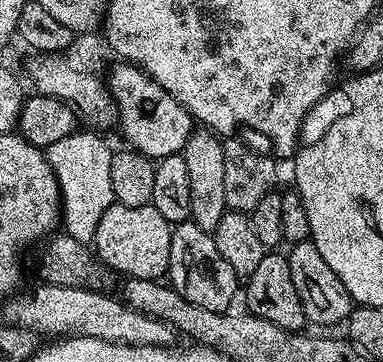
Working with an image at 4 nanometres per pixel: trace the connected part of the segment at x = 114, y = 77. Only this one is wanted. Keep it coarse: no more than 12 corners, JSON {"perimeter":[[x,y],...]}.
{"perimeter":[[123,60],[106,77],[131,149],[183,151],[194,119],[144,70]]}

